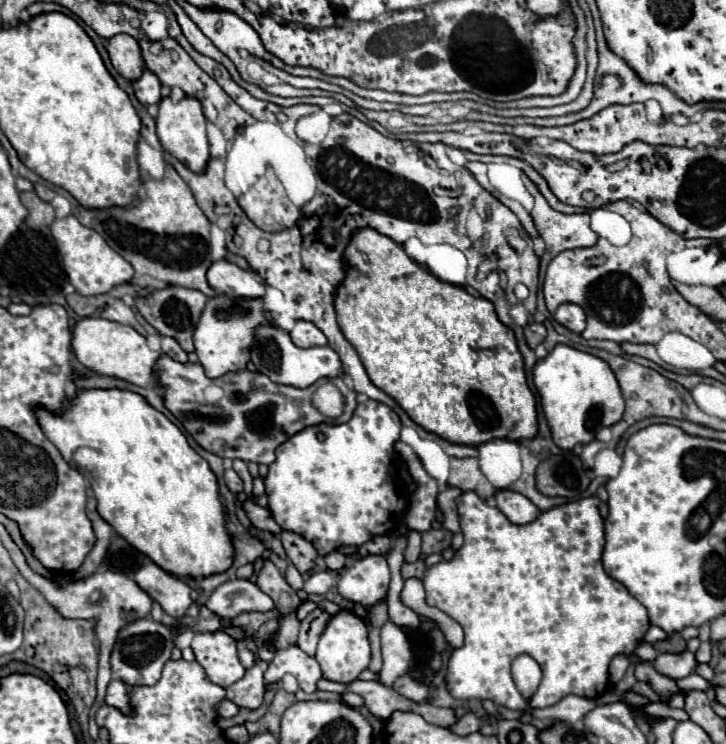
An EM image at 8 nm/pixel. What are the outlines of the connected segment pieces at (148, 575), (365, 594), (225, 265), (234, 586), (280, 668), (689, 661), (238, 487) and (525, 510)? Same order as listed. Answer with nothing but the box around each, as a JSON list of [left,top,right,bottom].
[[134,562,190,618],[338,556,390,610],[206,260,264,298],[206,580,274,620],[264,646,322,692],[654,650,696,678],[224,470,242,494],[494,490,540,524]]

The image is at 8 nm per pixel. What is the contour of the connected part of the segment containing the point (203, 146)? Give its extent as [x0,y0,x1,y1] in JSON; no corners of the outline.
[156,96,210,172]

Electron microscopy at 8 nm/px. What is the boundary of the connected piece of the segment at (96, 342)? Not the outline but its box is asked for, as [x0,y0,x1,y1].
[72,316,160,386]

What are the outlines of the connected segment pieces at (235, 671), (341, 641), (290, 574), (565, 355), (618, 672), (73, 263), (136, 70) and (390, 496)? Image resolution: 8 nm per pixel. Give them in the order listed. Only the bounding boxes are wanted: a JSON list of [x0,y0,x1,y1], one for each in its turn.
[[192,632,244,686],[320,610,370,682],[286,564,304,590],[534,344,624,450],[608,654,630,684],[50,214,134,296],[106,34,144,80],[264,400,408,556]]

